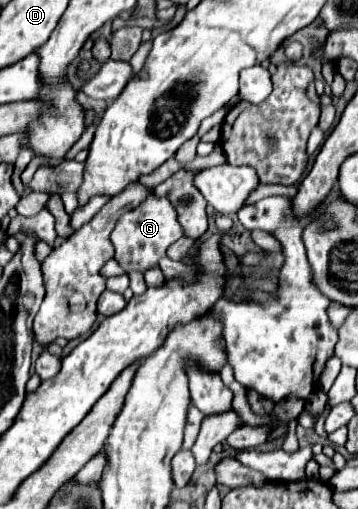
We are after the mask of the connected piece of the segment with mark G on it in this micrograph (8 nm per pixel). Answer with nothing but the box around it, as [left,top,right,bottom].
[111,196,183,272]

